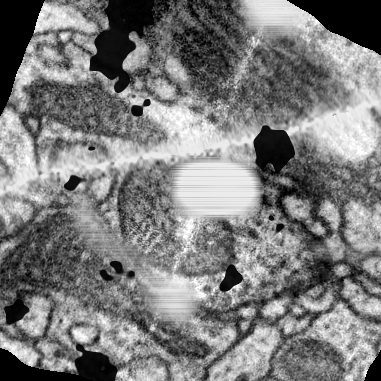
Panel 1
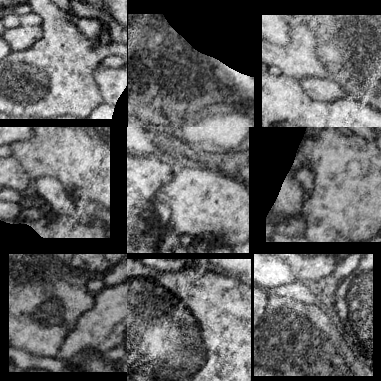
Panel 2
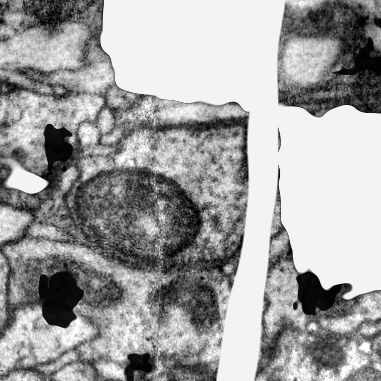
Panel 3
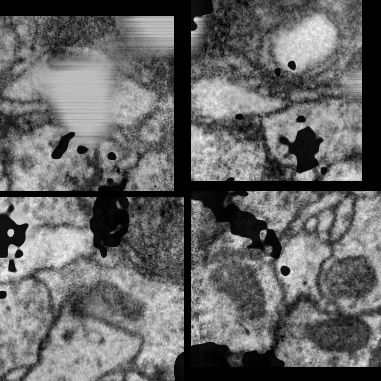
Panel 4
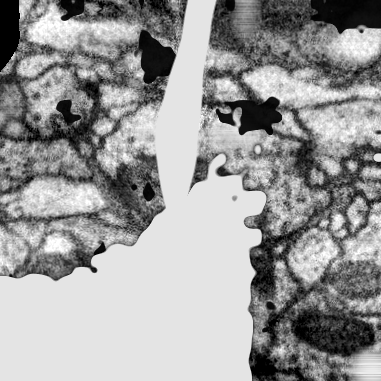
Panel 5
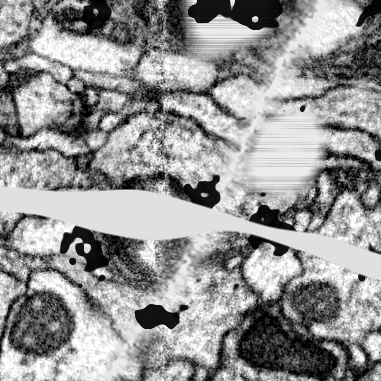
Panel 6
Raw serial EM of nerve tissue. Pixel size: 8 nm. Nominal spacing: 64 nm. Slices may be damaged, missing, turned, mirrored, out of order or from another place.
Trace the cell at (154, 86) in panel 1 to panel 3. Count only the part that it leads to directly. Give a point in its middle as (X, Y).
(126, 97)

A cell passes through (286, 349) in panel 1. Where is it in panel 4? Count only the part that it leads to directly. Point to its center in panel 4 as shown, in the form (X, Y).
(380, 260)

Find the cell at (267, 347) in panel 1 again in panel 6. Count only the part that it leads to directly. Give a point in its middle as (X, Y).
(269, 265)

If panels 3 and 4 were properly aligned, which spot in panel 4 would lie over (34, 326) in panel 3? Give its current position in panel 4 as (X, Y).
(72, 349)

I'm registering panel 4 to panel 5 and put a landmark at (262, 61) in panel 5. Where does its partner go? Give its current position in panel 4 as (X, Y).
(221, 72)

